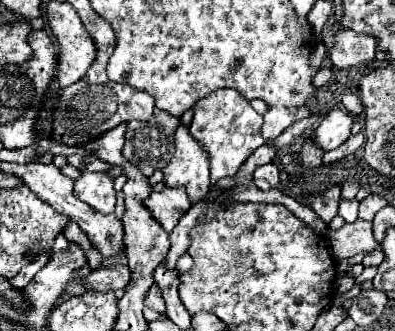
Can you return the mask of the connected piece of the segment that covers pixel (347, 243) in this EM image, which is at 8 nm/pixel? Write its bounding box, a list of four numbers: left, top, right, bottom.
[329,219,377,259]

